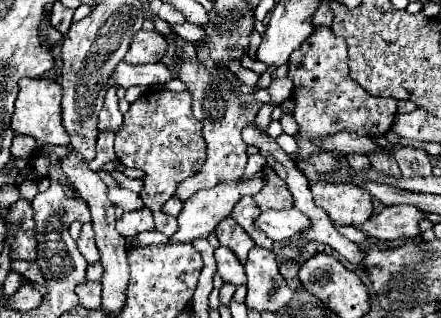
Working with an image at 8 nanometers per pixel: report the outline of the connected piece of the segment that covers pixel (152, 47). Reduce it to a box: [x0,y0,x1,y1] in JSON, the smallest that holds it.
[124,30,166,64]

